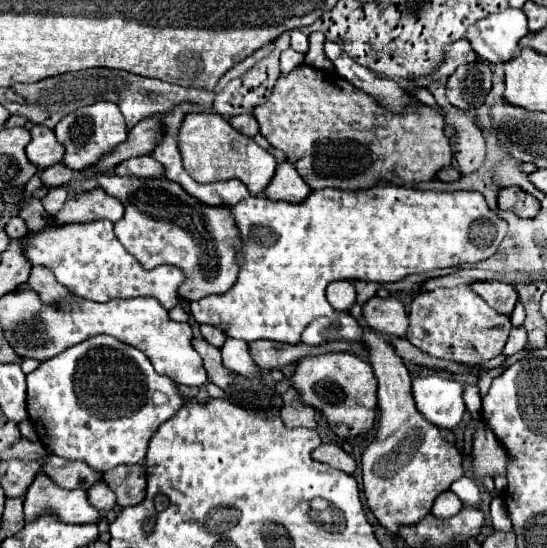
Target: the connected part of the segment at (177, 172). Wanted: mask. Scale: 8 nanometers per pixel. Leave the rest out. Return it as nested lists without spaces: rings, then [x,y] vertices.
[[[191,102],[177,104],[171,112],[163,116],[165,134],[161,136],[161,140],[157,140],[157,146],[153,148],[151,156],[157,162],[161,162],[165,178],[179,182],[191,196],[197,196],[197,200],[205,204],[229,206],[235,216],[243,242],[243,252],[241,252],[243,266],[239,270],[237,284],[233,284],[233,288],[221,296],[207,296],[189,304],[191,316],[199,324],[211,324],[215,328],[221,328],[231,338],[241,338],[245,342],[265,338],[285,344],[299,344],[303,330],[313,320],[325,316],[333,322],[339,322],[337,328],[329,326],[325,330],[325,340],[335,340],[335,338],[361,340],[363,328],[359,326],[359,322],[349,312],[337,312],[335,308],[331,308],[329,302],[325,302],[325,288],[329,282],[361,278],[385,284],[385,282],[397,282],[415,272],[451,268],[463,262],[481,262],[497,252],[507,232],[507,222],[501,216],[497,216],[497,212],[489,210],[485,198],[479,192],[465,192],[465,190],[433,192],[433,190],[417,190],[407,186],[395,186],[389,182],[379,182],[367,190],[333,190],[333,188],[315,190],[303,202],[291,204],[291,202],[273,202],[265,196],[249,196],[249,190],[245,188],[245,184],[241,184],[241,180],[199,184],[185,172],[177,142],[179,126],[189,110],[215,112],[213,108],[201,108]]]

